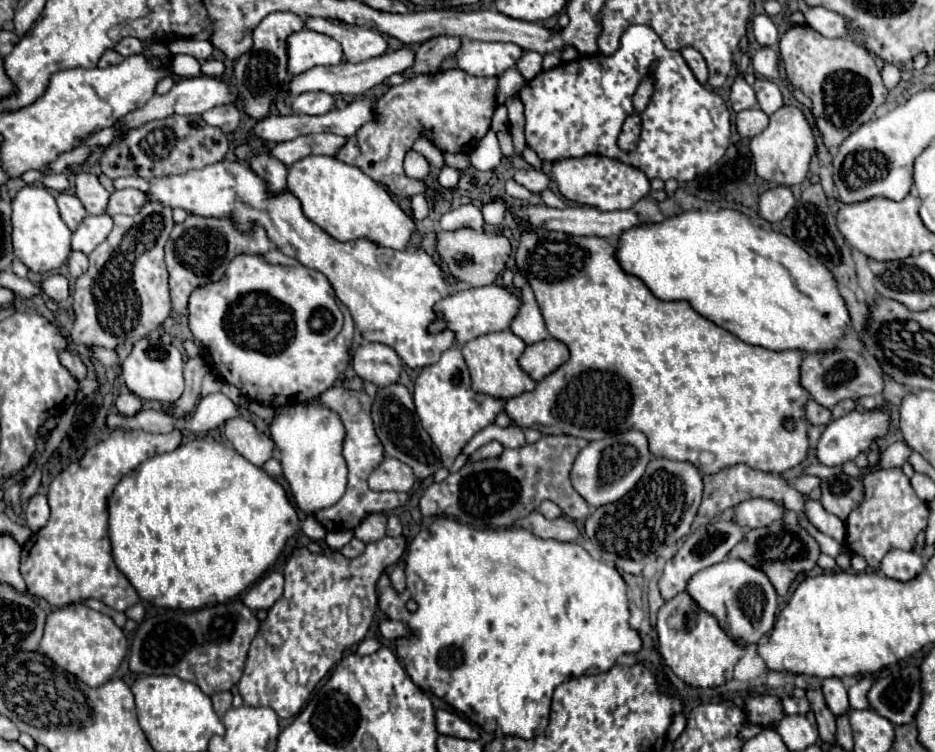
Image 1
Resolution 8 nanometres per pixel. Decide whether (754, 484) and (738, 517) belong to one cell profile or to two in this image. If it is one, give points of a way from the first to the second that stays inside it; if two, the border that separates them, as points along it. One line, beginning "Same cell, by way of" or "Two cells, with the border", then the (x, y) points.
Two cells, with the border (731, 511), (740, 502), (745, 502), (752, 498), (764, 498), (764, 500), (776, 502), (776, 504), (783, 506), (785, 510)

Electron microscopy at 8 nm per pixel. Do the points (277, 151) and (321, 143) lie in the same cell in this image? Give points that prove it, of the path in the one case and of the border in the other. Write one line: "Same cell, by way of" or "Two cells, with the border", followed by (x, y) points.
Same cell, by way of (299, 143)

